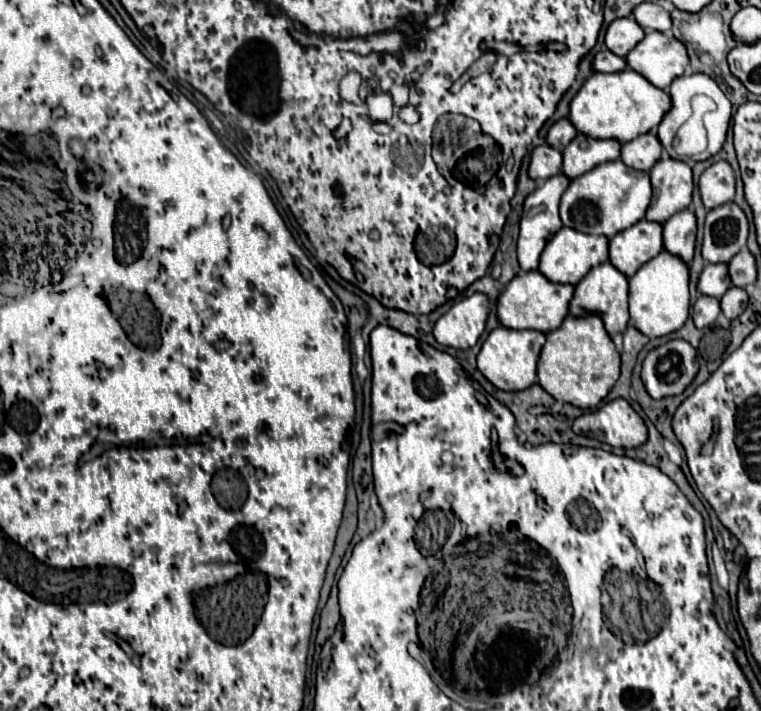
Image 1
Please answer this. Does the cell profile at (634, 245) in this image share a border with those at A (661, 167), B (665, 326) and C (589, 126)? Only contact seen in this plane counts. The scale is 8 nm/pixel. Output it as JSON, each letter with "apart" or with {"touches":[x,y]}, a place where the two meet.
{"A":{"touches":[653,220]},"B":{"touches":[646,262]},"C":"apart"}

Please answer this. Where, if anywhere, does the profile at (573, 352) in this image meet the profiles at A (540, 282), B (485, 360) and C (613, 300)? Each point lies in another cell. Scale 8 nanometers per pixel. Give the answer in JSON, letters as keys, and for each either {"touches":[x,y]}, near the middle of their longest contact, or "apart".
{"A":{"touches":[560,324]},"B":{"touches":[538,357]},"C":{"touches":[598,316]}}

